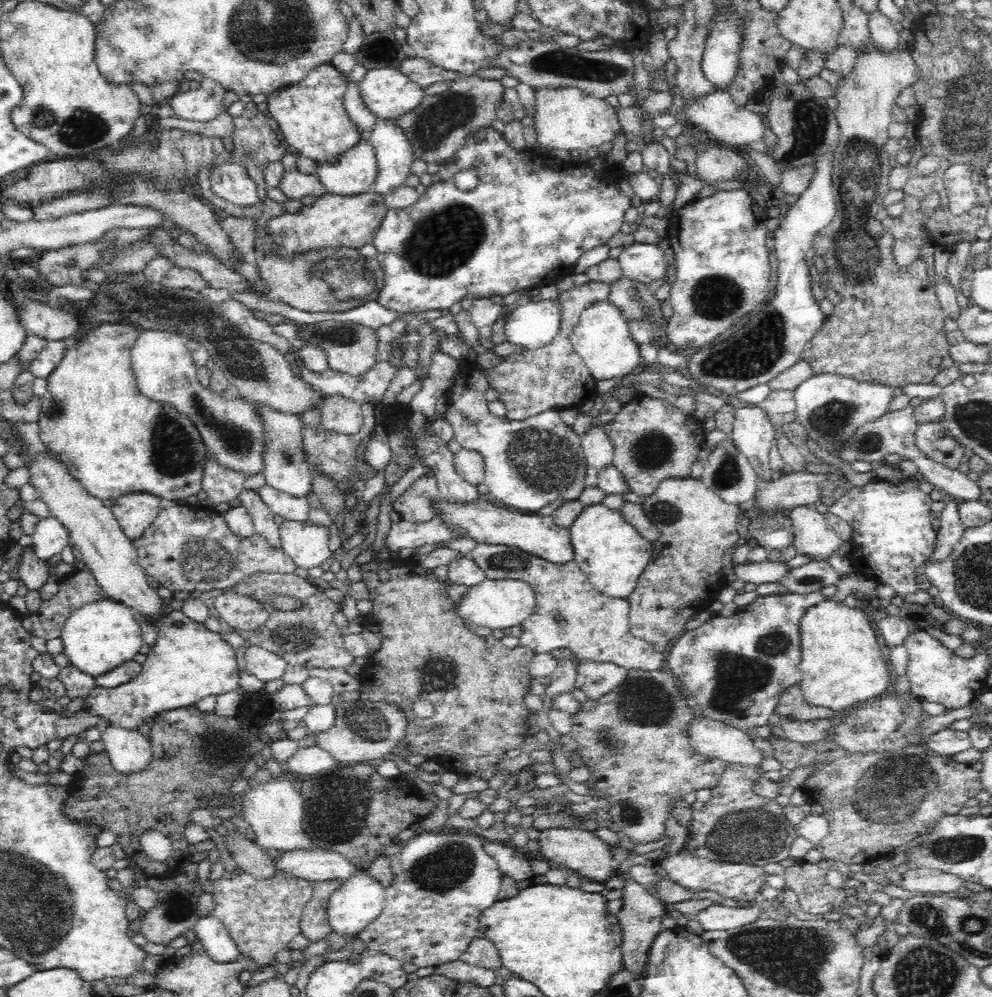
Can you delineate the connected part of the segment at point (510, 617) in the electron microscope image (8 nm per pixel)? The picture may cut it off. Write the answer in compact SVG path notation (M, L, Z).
M486 579L478 584L469 586L468 590L455 602L455 614L458 619L470 628L490 628L490 630L505 630L519 626L530 616L535 606L535 594L522 580Z

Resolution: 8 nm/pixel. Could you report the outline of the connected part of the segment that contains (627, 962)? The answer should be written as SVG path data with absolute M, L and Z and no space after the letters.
M626 879L622 889L622 908L617 913L619 923L622 927L622 952L623 963L634 980L642 981L646 974L646 964L650 960L650 948L654 944L654 938L662 931L662 915L668 907L657 898L654 891L649 891L644 885L634 880Z

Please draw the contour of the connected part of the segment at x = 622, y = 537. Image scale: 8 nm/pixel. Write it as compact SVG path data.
M602 502L585 506L569 528L569 537L576 564L599 593L612 598L630 596L654 554L652 543L628 524L619 510L612 510Z

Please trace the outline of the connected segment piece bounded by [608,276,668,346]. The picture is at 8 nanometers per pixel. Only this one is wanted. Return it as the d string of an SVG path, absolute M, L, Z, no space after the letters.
M626 276L609 286L608 301L617 306L630 322L651 322L653 340L656 345L667 345L666 326L668 321L662 316L660 300L649 284L631 280Z

